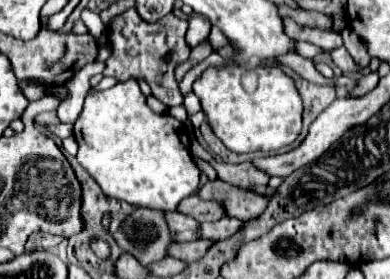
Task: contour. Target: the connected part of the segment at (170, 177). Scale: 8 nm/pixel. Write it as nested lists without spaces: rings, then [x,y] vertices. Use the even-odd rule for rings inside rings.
[[[136,80],[118,82],[110,90],[92,90],[86,96],[84,112],[74,124],[74,138],[80,146],[78,162],[100,184],[106,196],[154,210],[176,210],[180,200],[194,194],[198,188],[200,170],[190,156],[190,138],[182,122],[168,114],[156,114],[148,108],[146,96],[140,92]]]

